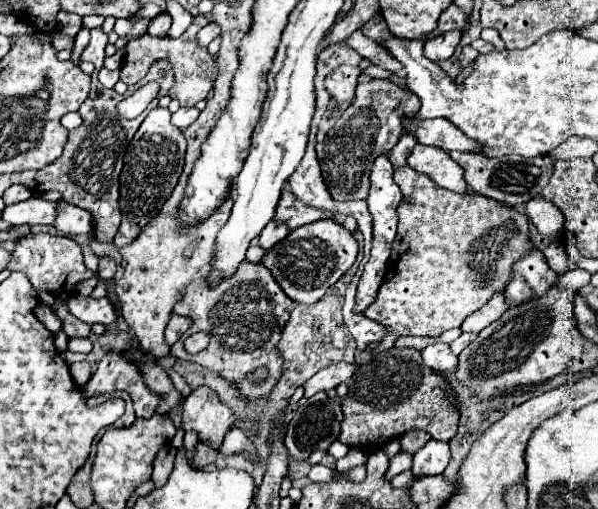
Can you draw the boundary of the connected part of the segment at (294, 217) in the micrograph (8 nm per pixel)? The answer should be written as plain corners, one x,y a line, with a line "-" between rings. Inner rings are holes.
282,191
280,203
276,207
276,219
286,223
290,229
314,223
318,219
334,219
332,211
322,211
298,201
290,191

